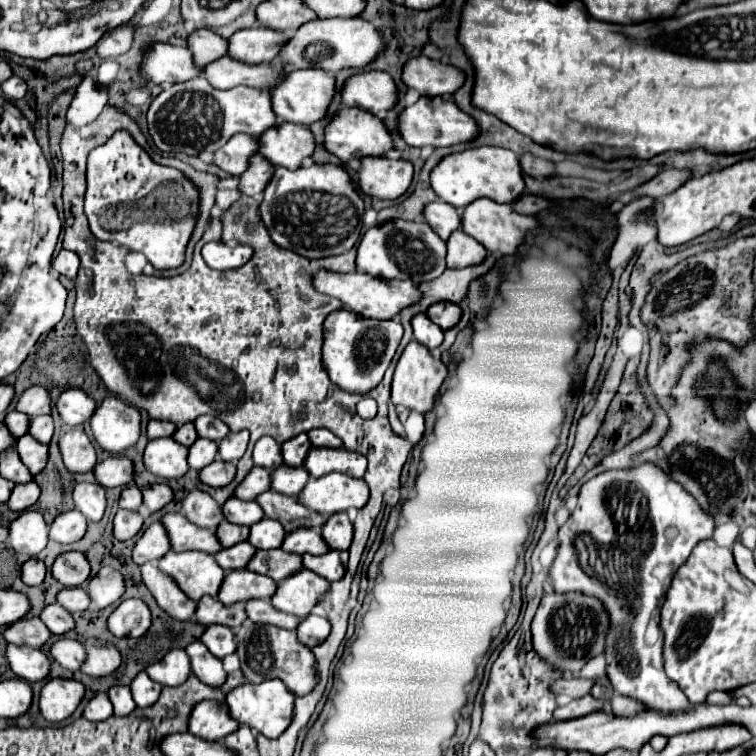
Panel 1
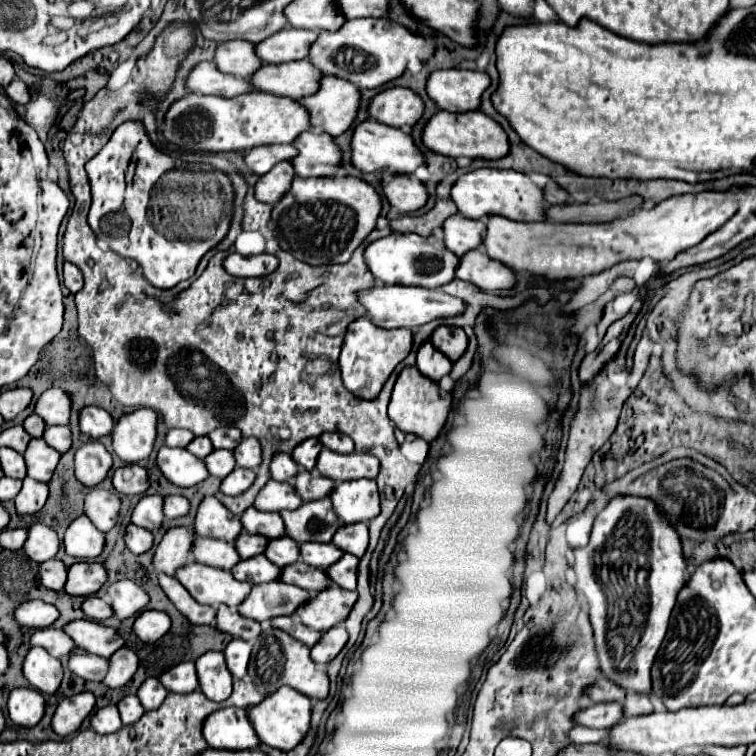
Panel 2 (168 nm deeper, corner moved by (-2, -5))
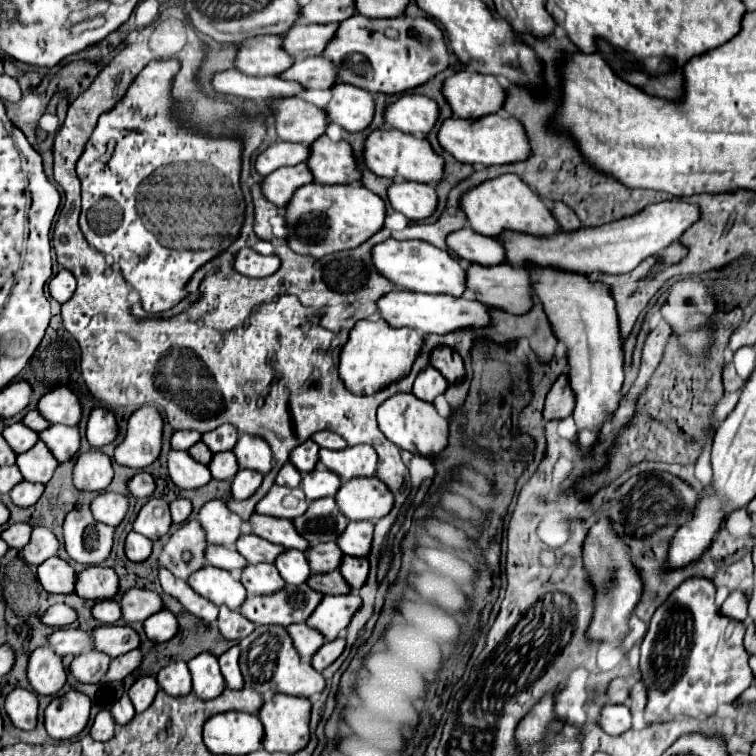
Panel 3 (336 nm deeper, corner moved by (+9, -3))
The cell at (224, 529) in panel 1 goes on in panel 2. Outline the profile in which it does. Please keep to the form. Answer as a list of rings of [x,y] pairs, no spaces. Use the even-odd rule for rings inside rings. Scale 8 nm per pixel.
[[[241,533],[237,545],[237,551],[241,555],[241,559],[251,559],[255,555],[261,555],[267,549],[269,539],[263,535],[249,535],[249,533]]]

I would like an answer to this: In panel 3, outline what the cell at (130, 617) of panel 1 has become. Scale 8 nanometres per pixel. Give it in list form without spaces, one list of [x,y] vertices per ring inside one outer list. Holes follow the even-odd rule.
[[[162,609],[160,613],[154,613],[154,617],[148,617],[148,621],[144,621],[146,637],[150,641],[158,641],[158,643],[174,637],[176,629],[178,629],[176,617],[168,609]]]

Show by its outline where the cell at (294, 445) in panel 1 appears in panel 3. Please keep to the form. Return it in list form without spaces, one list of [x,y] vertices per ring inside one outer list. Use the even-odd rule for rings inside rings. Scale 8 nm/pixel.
[[[308,439],[304,441],[302,445],[298,445],[294,451],[292,451],[292,457],[290,457],[290,463],[302,471],[302,473],[308,473],[308,469],[314,469],[316,463],[318,463],[318,445]]]

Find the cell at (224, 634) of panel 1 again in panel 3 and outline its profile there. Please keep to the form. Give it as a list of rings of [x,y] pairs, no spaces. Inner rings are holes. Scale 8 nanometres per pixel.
[[[234,645],[232,649],[228,649],[228,653],[222,653],[218,657],[222,675],[224,675],[230,689],[242,689],[244,687],[242,673],[240,673],[240,667],[238,667],[238,655],[240,655],[240,649]]]

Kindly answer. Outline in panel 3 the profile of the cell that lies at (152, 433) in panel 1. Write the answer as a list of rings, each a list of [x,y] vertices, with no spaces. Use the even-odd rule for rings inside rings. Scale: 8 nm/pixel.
[[[174,431],[170,437],[172,449],[190,449],[196,441],[200,441],[200,433],[196,431]]]

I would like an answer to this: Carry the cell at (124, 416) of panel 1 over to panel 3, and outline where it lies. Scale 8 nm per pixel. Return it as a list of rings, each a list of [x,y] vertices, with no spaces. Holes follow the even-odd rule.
[[[144,405],[128,417],[124,439],[116,445],[114,459],[120,465],[142,469],[150,465],[162,445],[162,417],[156,407]]]

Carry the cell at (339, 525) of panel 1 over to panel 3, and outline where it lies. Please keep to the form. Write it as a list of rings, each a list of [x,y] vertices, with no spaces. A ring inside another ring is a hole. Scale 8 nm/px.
[[[350,521],[344,533],[338,537],[338,545],[346,555],[366,557],[372,543],[372,529],[370,521]]]

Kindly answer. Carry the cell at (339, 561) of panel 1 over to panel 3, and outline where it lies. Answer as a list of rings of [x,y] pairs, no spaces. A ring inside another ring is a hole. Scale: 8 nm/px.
[[[344,555],[344,561],[340,561],[338,571],[344,579],[348,579],[348,585],[352,585],[352,591],[358,591],[368,577],[368,559]]]

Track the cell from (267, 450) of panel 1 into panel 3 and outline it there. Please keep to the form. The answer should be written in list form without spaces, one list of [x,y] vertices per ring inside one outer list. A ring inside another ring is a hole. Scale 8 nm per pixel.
[[[288,463],[282,465],[282,469],[276,475],[276,485],[286,485],[286,487],[298,487],[300,485],[300,471]]]

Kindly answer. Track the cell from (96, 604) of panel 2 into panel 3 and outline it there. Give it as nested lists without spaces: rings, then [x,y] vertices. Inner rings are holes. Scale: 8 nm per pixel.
[[[102,599],[102,601],[96,601],[92,605],[92,617],[106,623],[106,625],[112,625],[116,623],[122,615],[120,615],[120,605],[116,599]]]

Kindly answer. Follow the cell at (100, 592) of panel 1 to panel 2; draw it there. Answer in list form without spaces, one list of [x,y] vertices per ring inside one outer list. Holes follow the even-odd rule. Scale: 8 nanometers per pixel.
[[[129,579],[113,583],[109,587],[107,595],[109,595],[109,603],[115,611],[115,617],[119,617],[119,619],[139,615],[141,611],[147,609],[147,603],[149,603],[149,595],[137,583],[133,583]]]

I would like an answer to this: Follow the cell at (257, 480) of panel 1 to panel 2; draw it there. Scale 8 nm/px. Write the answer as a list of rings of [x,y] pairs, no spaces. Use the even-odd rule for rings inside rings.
[[[269,481],[263,491],[255,499],[255,507],[259,511],[293,511],[303,505],[303,499],[295,493],[295,487],[291,483],[279,483]]]

